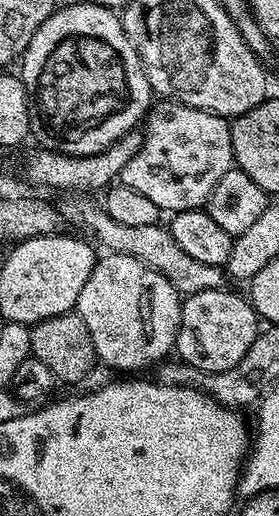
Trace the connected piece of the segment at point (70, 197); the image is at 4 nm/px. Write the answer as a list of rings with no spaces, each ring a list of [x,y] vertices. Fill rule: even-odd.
[[[68,194],[64,198],[65,200],[58,204],[58,211],[67,223],[69,220],[72,224],[81,224],[89,232],[87,233],[89,237],[96,236],[95,243],[101,249],[104,247],[108,252],[138,258],[138,262],[150,266],[150,270],[158,270],[158,274],[162,274],[162,278],[166,278],[181,297],[198,294],[202,290],[218,290],[225,287],[225,269],[221,266],[206,266],[206,262],[198,262],[192,255],[186,254],[186,250],[182,250],[182,246],[174,242],[171,231],[167,227],[160,224],[125,226],[123,222],[114,222],[114,218],[110,218],[110,214],[106,214],[106,210],[97,201],[96,204],[92,201],[91,195]]]

